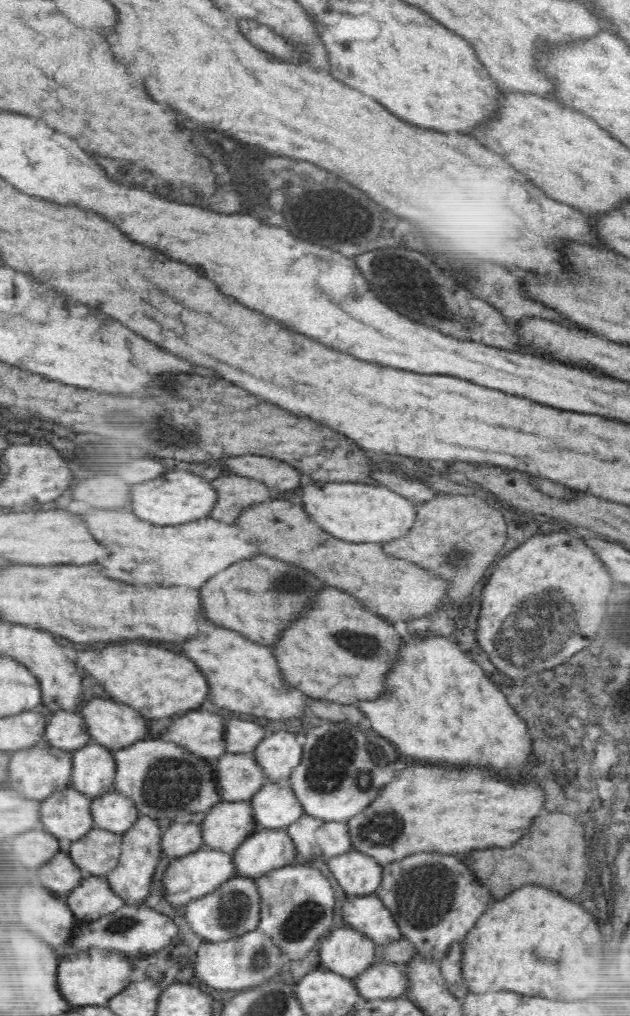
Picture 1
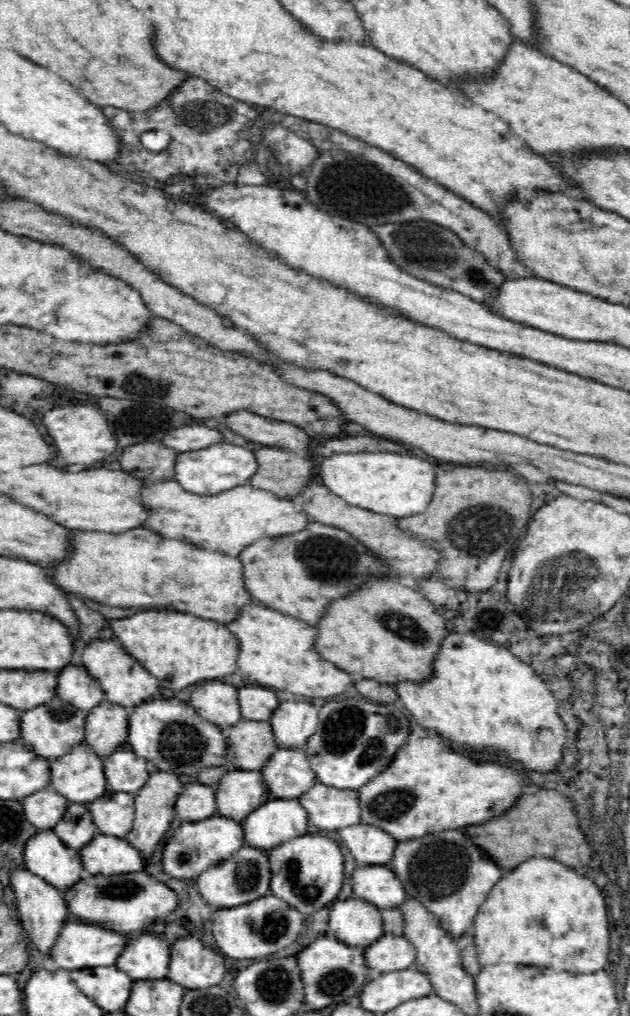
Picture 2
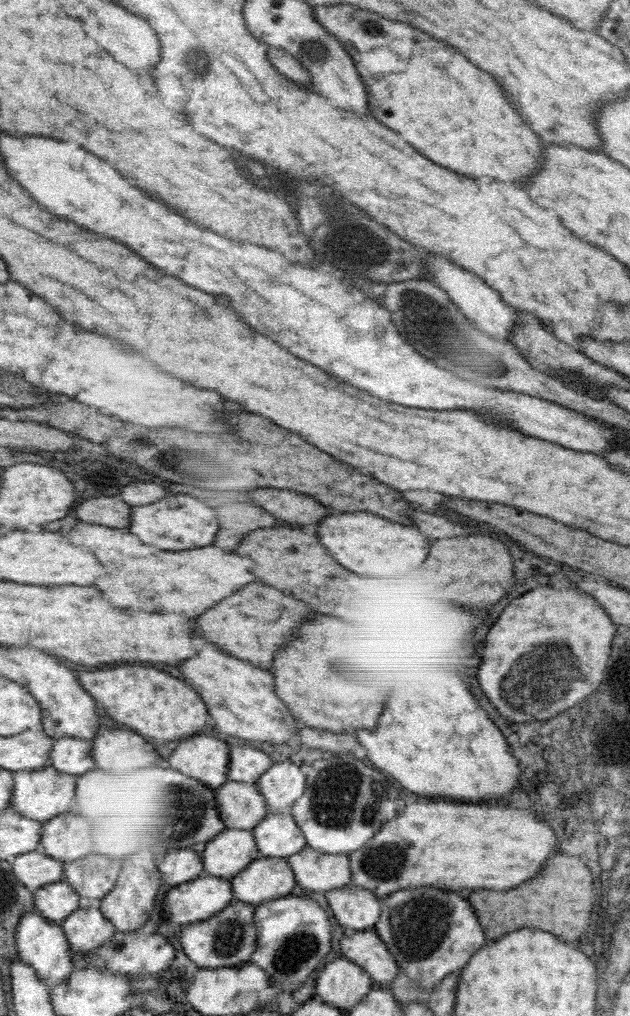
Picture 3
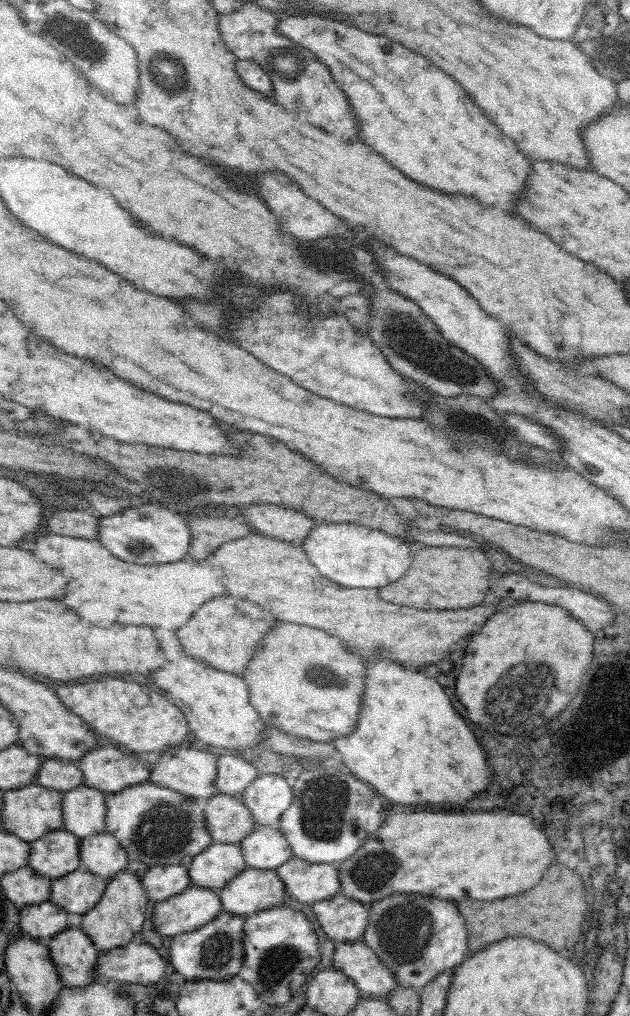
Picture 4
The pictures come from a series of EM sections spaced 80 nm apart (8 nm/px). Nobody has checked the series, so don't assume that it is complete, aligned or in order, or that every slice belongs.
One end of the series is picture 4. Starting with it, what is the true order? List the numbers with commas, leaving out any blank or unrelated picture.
4, 3, 1, 2

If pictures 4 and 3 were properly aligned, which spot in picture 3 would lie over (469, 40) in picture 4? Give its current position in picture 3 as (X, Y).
(498, 31)

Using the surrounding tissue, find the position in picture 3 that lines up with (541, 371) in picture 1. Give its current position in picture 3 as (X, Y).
(558, 413)

